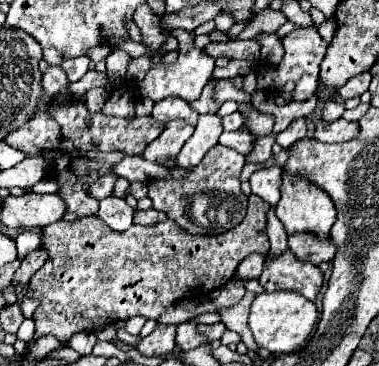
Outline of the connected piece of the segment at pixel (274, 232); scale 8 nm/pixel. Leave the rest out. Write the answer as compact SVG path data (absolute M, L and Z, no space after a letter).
M273 210L267 212L267 236L271 242L271 250L269 250L271 256L279 256L287 250L287 232Z

